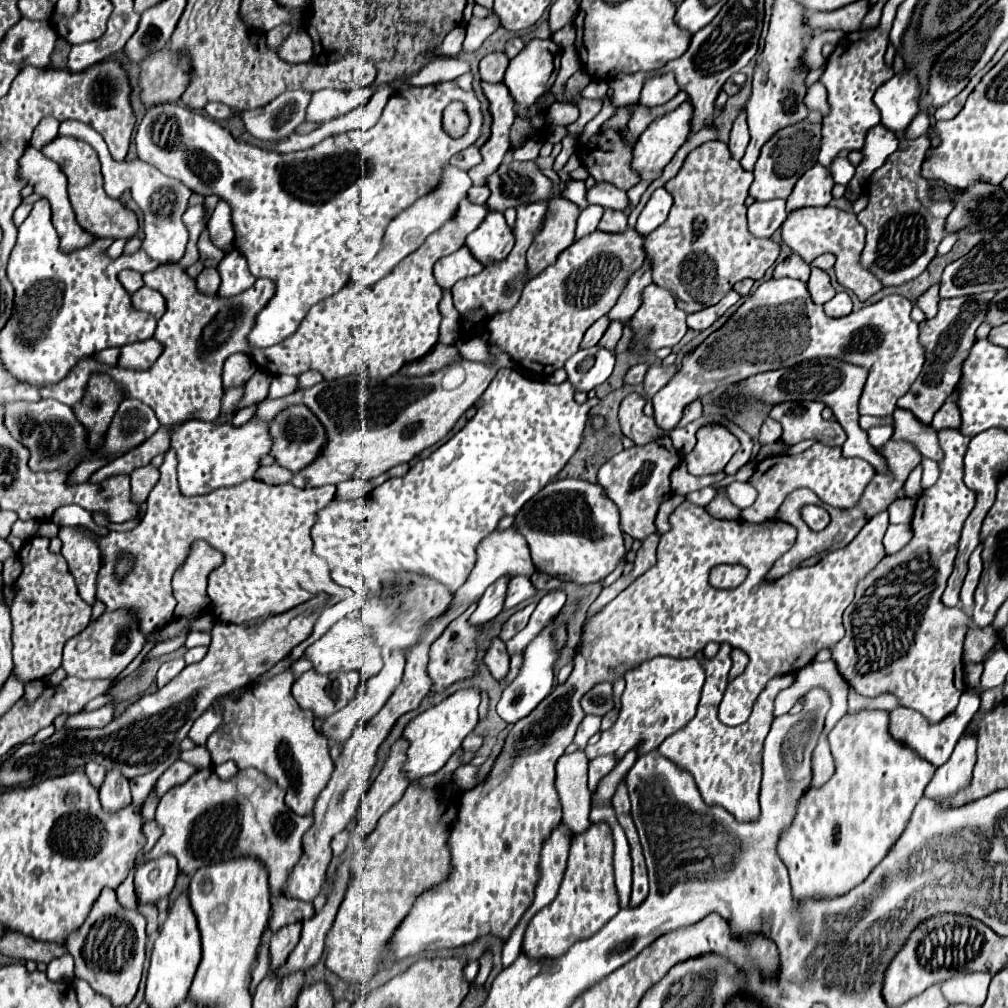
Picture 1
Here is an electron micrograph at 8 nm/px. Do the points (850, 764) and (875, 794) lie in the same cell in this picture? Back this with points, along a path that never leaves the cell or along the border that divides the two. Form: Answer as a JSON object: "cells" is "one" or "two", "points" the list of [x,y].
{"cells":"one","points":[[863,782]]}

